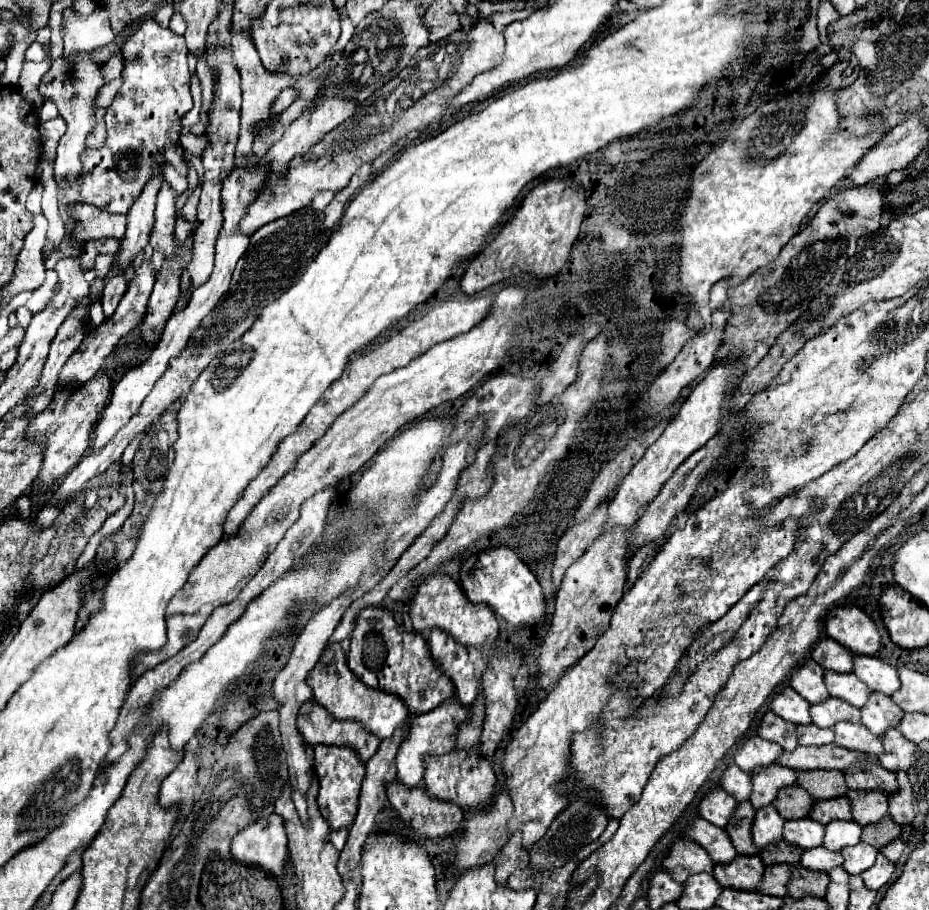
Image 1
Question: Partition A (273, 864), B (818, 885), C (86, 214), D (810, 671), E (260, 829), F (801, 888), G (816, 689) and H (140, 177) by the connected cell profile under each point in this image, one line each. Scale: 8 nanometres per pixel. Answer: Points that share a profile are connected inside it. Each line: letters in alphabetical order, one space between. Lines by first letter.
A E
B F
C
D G
H

